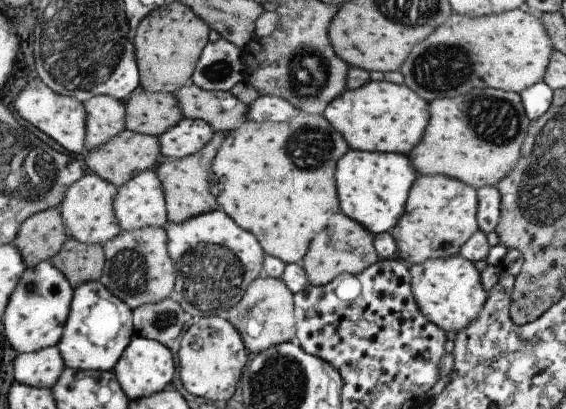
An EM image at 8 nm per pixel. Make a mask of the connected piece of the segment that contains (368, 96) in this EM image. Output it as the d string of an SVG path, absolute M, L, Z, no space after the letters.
M367 81L357 89L346 89L337 95L320 114L341 137L350 150L359 152L391 152L409 155L409 151L421 141L429 123L429 109L404 84L387 81Z

